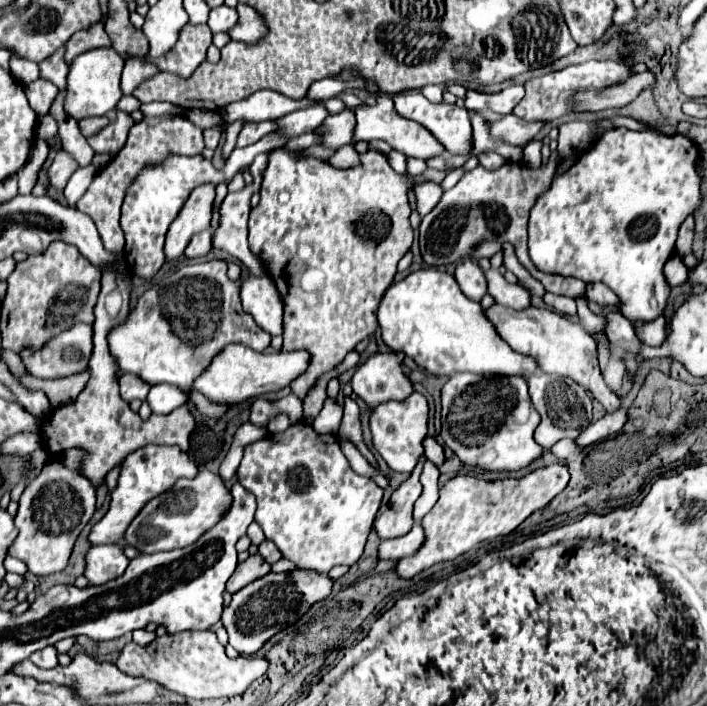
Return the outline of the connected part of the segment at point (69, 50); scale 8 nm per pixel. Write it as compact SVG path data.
M103 23L93 25L93 29L87 31L79 31L75 33L67 43L65 43L65 63L71 65L73 57L89 51L89 49L97 49L97 47L111 47L109 35L103 29Z

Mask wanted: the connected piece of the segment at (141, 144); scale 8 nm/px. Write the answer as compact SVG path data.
M185 115L145 117L143 121L133 125L125 147L105 167L97 169L93 183L89 185L87 193L77 203L77 209L95 221L105 249L113 253L123 251L125 239L123 239L123 229L119 227L119 215L121 215L119 209L121 209L125 191L135 181L135 177L147 165L159 165L171 155L199 155L203 153L203 149L205 149L203 129L197 127L193 121L189 121Z

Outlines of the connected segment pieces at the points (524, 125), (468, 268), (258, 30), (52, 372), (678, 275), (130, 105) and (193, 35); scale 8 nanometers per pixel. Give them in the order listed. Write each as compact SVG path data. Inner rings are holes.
M505 115L499 121L491 121L491 135L509 141L511 145L527 145L541 129L545 121L521 121L517 115Z
M465 259L463 263L457 265L455 269L455 279L461 287L461 291L473 299L473 301L481 301L485 295L487 295L487 289L485 289L485 273L481 271L479 263L475 259Z
M238 3L239 21L233 29L229 29L229 36L232 40L243 41L243 43L257 43L267 33L265 19L261 19L261 13L257 9L251 9L245 3Z
M81 323L47 341L39 351L21 353L21 359L33 377L61 379L85 371L91 353L93 327Z
M672 256L665 264L664 273L669 286L675 287L687 279L689 269L683 264L679 256Z
M124 95L119 103L117 104L118 111L127 111L132 113L135 110L138 110L141 106L141 102L136 99L133 95Z
M185 25L179 33L177 45L163 55L161 59L149 59L155 63L161 71L171 71L181 77L189 77L207 53L207 47L211 45L211 29L207 25Z

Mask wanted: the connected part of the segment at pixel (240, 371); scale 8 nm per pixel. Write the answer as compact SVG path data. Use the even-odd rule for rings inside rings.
M227 345L205 369L205 373L192 385L192 390L207 395L211 401L221 403L241 403L249 397L259 397L267 393L277 393L283 387L289 387L293 379L297 379L309 367L309 353L305 349L293 353L257 353L243 345Z

